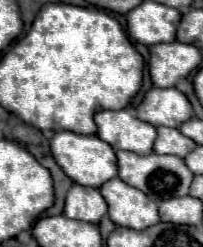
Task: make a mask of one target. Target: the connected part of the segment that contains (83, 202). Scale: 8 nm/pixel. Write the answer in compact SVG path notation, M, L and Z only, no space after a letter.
M72 185L66 195L66 207L64 215L68 219L80 219L98 225L100 219L106 215L108 205L104 203L104 197L94 187L84 185Z

